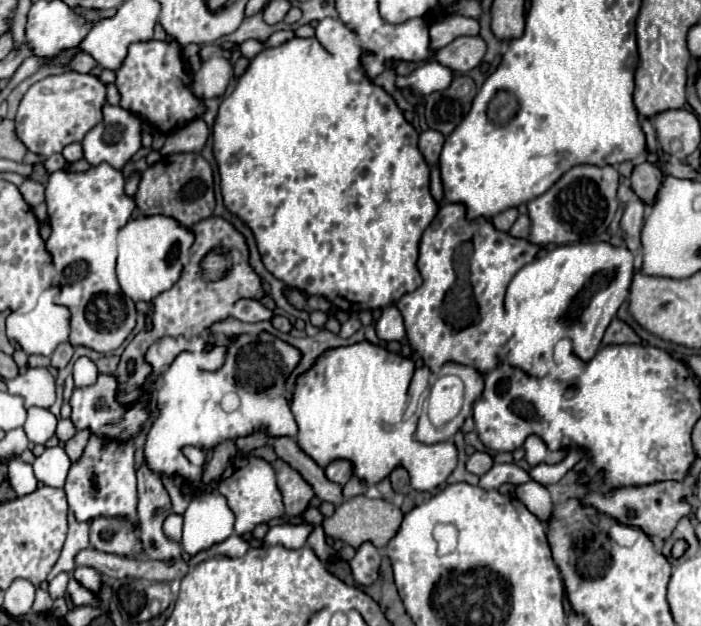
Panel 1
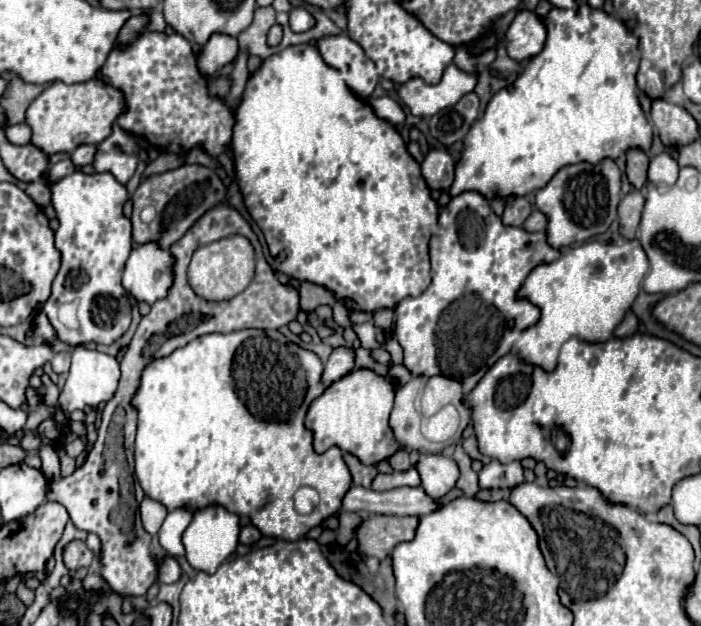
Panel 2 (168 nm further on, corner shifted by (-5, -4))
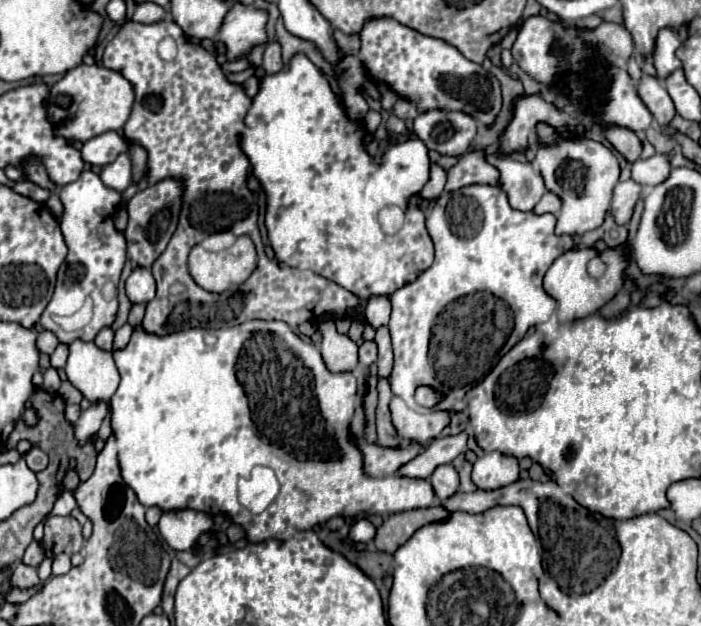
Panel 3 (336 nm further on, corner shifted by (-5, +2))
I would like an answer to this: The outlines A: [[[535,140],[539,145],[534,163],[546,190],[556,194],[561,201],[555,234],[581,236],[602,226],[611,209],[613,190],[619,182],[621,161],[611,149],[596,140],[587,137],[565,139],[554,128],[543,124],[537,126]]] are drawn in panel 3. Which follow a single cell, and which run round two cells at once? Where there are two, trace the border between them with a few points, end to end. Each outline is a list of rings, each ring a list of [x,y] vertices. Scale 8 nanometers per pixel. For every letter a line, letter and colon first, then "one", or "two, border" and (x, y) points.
A: one

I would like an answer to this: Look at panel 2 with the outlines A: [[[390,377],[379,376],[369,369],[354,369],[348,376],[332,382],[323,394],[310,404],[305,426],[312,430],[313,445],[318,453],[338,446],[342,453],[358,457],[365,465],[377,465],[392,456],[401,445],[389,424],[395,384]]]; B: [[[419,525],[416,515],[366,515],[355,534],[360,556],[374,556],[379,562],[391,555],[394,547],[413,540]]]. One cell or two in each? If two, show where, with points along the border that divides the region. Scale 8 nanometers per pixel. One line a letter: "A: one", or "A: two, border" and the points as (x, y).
A: one
B: one

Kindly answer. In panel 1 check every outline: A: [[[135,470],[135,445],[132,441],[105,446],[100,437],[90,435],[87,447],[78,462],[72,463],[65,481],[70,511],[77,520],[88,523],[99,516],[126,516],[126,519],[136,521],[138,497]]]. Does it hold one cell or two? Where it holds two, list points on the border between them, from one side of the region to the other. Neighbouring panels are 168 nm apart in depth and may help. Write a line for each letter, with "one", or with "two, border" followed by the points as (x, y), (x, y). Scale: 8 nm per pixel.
A: one

